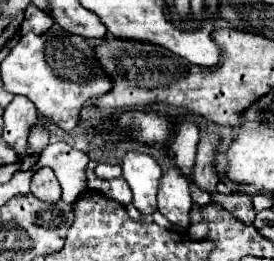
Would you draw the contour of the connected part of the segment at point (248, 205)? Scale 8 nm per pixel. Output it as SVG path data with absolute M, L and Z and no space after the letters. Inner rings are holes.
M214 192L214 202L224 204L224 208L228 212L232 212L238 220L242 220L244 224L252 224L256 210L252 206L252 196L248 194L218 194Z

